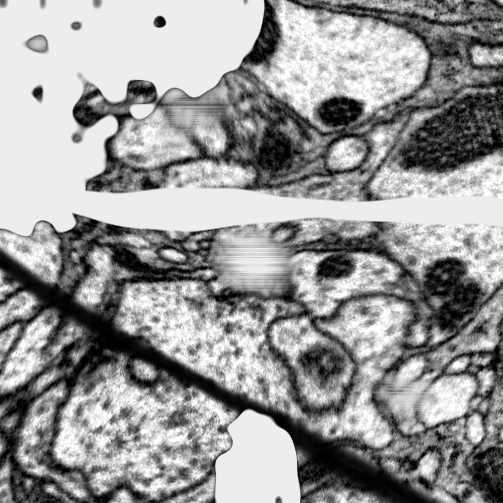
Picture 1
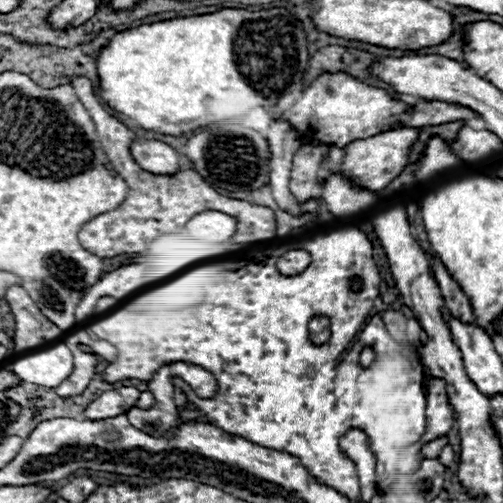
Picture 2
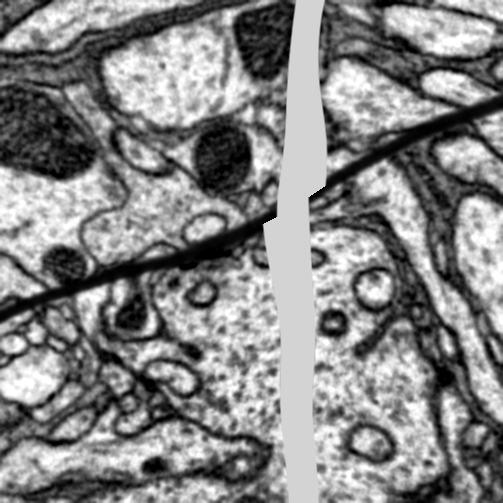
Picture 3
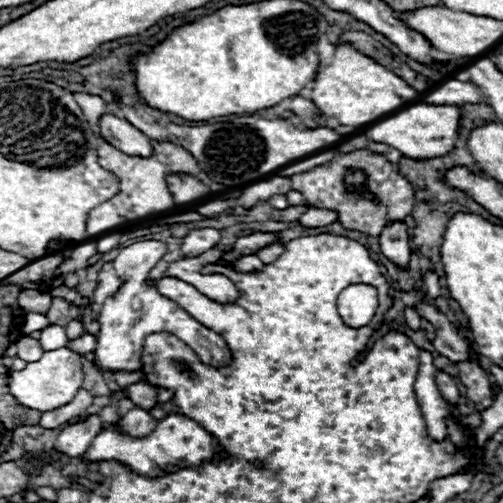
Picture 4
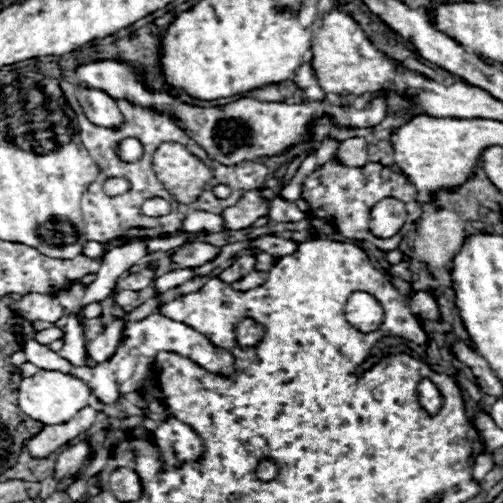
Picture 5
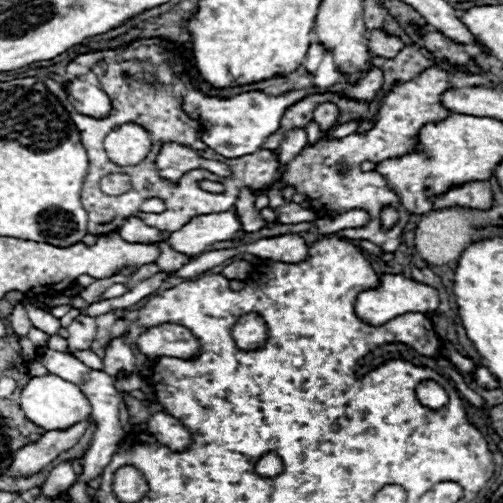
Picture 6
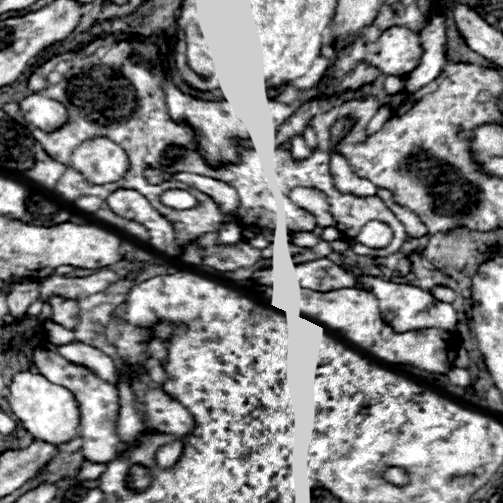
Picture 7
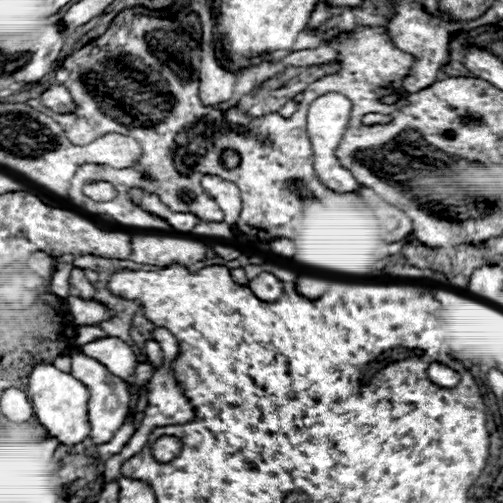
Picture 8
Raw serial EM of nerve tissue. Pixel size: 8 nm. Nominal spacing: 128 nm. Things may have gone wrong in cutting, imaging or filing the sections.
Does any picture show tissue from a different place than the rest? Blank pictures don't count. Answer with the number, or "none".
none

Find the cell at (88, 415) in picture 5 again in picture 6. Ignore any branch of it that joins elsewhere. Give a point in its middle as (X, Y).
(32, 460)

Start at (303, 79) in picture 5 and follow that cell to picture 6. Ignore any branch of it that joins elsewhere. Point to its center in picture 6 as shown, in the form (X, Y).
(316, 52)

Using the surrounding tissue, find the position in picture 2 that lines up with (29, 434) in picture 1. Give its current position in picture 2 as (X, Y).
(446, 409)

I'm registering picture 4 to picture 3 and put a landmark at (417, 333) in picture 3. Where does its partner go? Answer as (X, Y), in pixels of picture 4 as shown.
(404, 335)

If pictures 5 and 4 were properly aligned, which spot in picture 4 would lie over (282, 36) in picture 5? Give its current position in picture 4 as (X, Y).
(290, 52)

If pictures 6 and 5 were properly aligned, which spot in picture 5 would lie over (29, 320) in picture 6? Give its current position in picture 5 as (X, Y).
(29, 320)

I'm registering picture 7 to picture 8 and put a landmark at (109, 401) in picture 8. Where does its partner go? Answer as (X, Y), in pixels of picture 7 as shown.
(100, 411)

